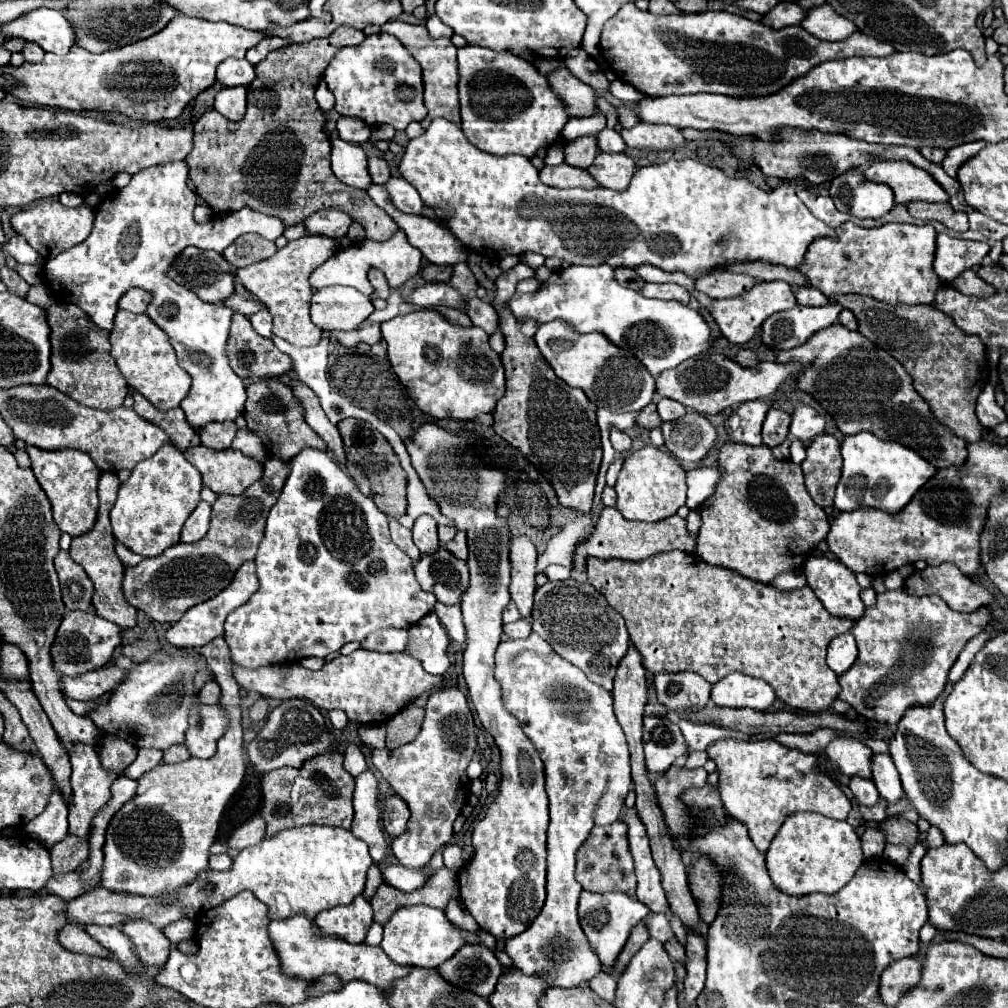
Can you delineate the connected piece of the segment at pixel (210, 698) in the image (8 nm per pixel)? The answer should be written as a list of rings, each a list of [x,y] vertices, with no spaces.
[[[209,680],[201,690],[199,690],[199,700],[203,702],[203,704],[213,704],[213,702],[217,702],[221,698],[221,688],[219,688],[219,684],[215,682],[215,680]]]

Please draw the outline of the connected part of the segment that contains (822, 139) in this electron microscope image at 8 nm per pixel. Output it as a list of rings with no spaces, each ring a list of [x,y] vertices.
[[[781,128],[781,138],[773,144],[765,144],[761,140],[757,140],[757,144],[755,144],[755,164],[761,168],[761,172],[765,172],[765,176],[775,176],[779,180],[791,180],[801,174],[809,184],[827,184],[833,178],[841,176],[843,172],[865,166],[867,162],[873,162],[873,160],[907,160],[907,162],[915,164],[917,168],[923,168],[925,172],[929,172],[941,184],[941,188],[949,194],[949,204],[955,210],[963,210],[963,212],[973,210],[971,206],[965,204],[959,182],[955,178],[947,176],[939,164],[925,160],[919,154],[919,150],[915,150],[915,148],[893,146],[893,144],[869,144],[863,140],[851,140],[841,134],[823,134],[823,132],[815,132],[815,130],[803,132],[797,128]]]

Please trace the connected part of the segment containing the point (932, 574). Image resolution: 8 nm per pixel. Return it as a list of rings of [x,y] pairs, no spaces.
[[[947,562],[913,572],[905,580],[905,590],[913,596],[937,594],[953,610],[959,612],[973,612],[981,606],[987,606],[993,600],[989,590],[985,590],[979,582],[961,574],[959,568]]]

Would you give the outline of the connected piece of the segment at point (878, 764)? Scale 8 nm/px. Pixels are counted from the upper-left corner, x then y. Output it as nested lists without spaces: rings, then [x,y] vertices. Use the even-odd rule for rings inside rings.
[[[875,754],[873,756],[873,782],[887,804],[897,804],[905,792],[901,788],[901,780],[897,768],[889,754]]]

